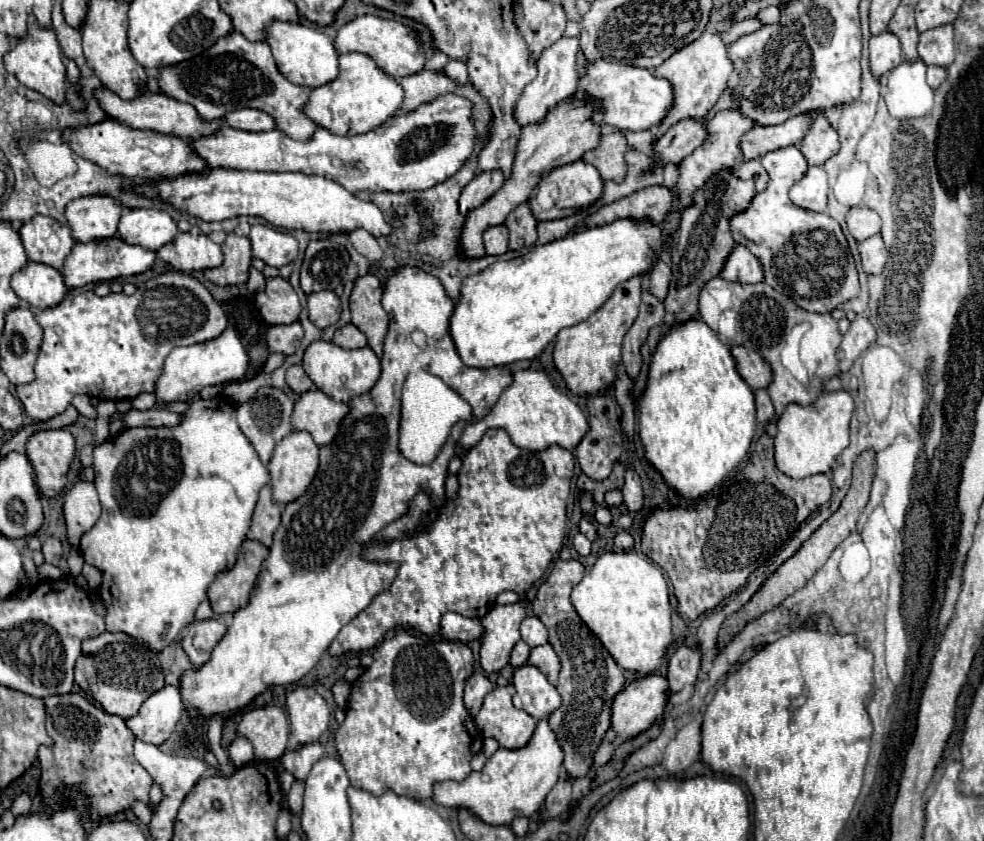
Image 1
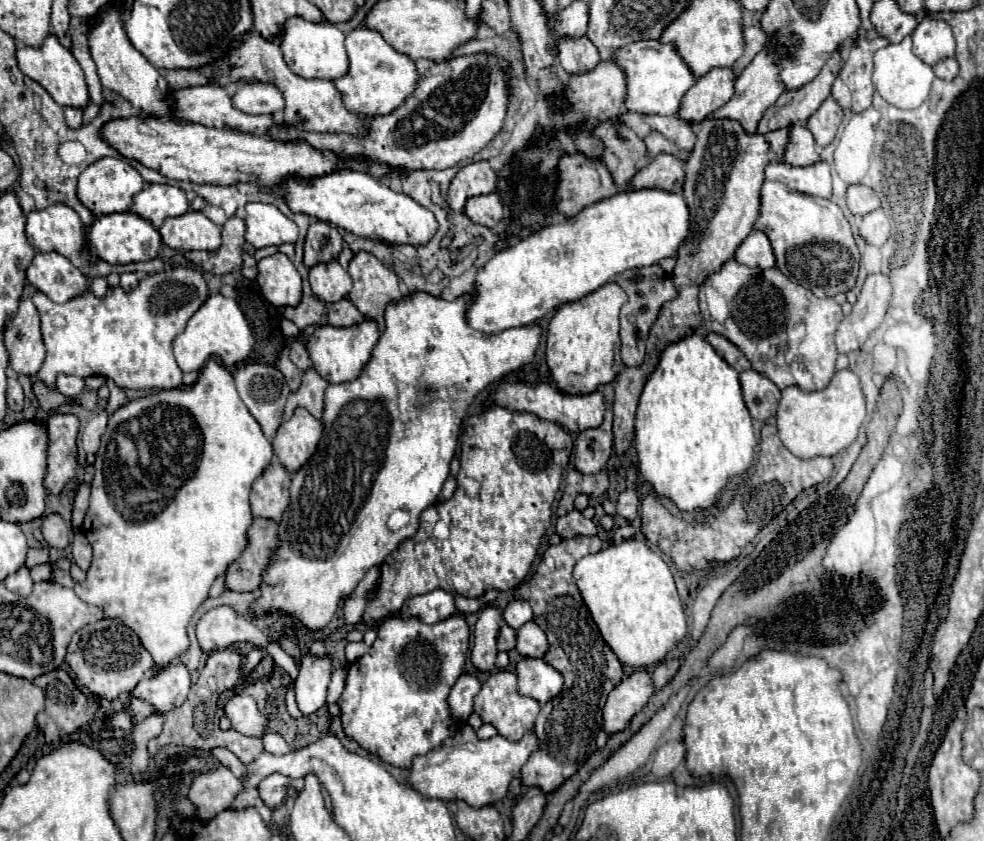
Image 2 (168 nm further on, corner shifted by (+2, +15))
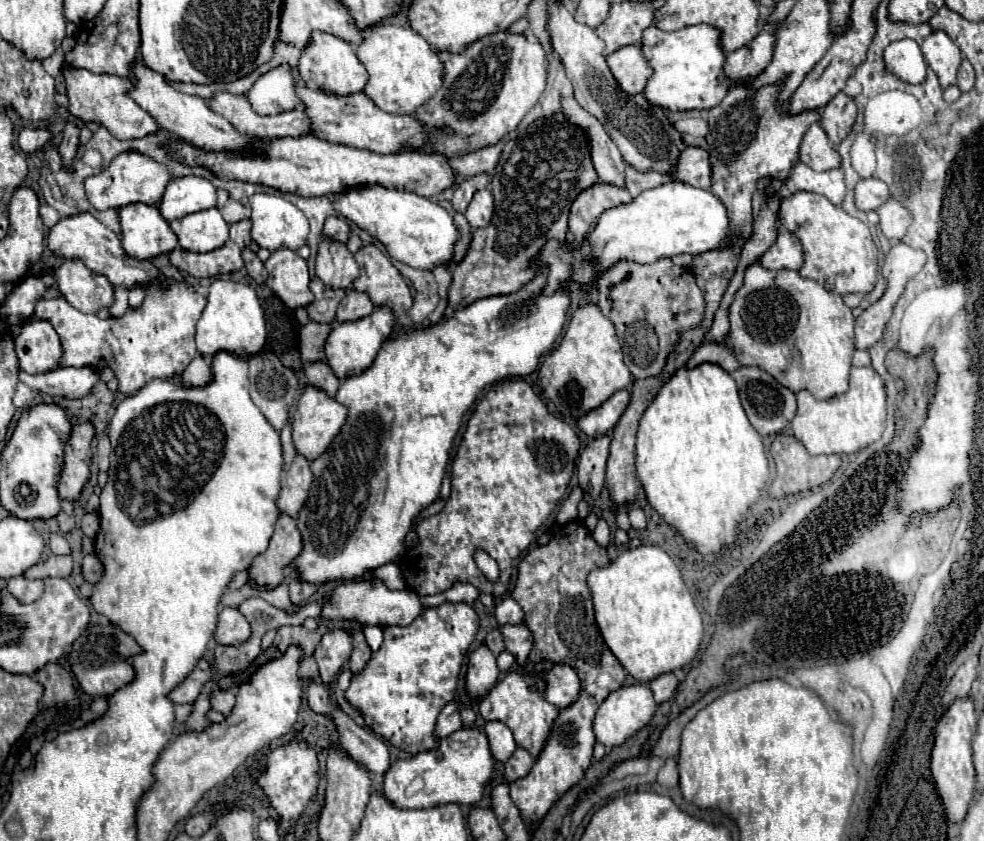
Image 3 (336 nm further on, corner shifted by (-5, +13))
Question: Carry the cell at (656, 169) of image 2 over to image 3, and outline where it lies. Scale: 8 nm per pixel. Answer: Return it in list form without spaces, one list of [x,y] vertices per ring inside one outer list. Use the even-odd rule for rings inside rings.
[[[686,146],[670,172],[670,180],[676,182],[686,182],[690,186],[698,188],[708,188],[710,186],[710,162],[708,162],[708,152],[702,148]]]

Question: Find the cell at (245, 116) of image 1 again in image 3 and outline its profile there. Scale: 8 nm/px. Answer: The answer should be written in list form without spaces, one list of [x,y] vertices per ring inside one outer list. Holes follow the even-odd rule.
[[[278,66],[256,80],[248,92],[248,102],[258,114],[280,114],[294,110],[300,102],[294,92],[294,74],[288,66]]]

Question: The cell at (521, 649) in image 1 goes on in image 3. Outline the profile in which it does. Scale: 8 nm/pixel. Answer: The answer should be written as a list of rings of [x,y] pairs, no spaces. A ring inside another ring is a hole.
[[[492,630],[488,636],[486,636],[486,646],[498,656],[502,654],[506,648],[504,648],[504,638],[502,638],[502,632],[500,630]]]

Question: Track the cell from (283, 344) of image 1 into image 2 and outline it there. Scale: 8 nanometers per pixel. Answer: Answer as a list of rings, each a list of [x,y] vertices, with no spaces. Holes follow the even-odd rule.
[[[305,296],[299,306],[285,308],[285,318],[295,322],[299,328],[307,328],[319,324],[325,314],[325,308],[327,304],[323,304],[323,300],[319,300],[317,296]]]

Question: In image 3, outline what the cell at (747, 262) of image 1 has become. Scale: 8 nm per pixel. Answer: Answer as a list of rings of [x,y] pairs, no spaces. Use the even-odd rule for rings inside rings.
[[[780,226],[776,242],[762,254],[758,262],[768,270],[798,270],[802,266],[802,248],[796,236]]]

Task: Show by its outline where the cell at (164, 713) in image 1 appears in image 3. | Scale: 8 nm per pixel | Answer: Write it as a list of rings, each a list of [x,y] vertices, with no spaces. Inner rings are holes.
[[[202,658],[196,664],[196,668],[168,694],[168,698],[174,704],[192,704],[198,698],[198,692],[200,692],[202,684],[210,678],[210,674],[212,674],[212,668],[210,668],[208,660]]]

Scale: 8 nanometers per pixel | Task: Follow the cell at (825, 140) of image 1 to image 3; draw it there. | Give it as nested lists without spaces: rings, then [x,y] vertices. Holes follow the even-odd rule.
[[[838,92],[822,110],[820,126],[826,132],[828,140],[832,144],[838,144],[844,136],[847,136],[855,123],[857,117],[857,107],[844,92]]]

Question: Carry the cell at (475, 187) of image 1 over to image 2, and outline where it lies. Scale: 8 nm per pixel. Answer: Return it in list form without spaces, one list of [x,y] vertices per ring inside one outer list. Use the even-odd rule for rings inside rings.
[[[487,160],[471,162],[463,166],[457,172],[457,176],[451,180],[449,190],[447,190],[447,204],[455,212],[461,212],[467,198],[489,194],[495,190],[495,184],[497,184],[497,178]]]

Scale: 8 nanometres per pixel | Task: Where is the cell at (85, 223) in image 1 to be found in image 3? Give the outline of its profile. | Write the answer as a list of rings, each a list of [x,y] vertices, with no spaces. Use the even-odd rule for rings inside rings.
[[[124,152],[116,156],[108,168],[104,168],[100,174],[86,178],[86,198],[96,210],[110,210],[110,208],[124,208],[134,202],[156,206],[164,194],[166,184],[172,180],[172,176],[166,172],[166,168],[152,158],[138,154],[138,152]]]

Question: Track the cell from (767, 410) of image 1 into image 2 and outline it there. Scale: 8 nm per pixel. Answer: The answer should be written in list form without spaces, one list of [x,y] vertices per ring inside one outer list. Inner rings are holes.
[[[755,370],[741,372],[739,382],[751,418],[759,422],[767,422],[769,418],[773,418],[777,412],[781,390],[769,378],[765,378]]]

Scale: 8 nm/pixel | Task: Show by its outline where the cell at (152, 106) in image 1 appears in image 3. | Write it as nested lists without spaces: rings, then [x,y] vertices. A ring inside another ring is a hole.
[[[214,92],[208,100],[210,108],[224,116],[240,134],[274,140],[284,136],[304,136],[310,132],[310,122],[302,106],[276,116],[260,116],[250,108],[246,96],[236,96],[230,92]]]

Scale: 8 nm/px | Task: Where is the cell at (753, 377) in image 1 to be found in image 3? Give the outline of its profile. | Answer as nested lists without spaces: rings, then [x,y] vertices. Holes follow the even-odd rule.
[[[702,342],[702,346],[694,352],[694,356],[688,360],[688,368],[694,368],[702,362],[714,362],[722,366],[728,372],[734,372],[738,366],[742,366],[736,358],[736,354],[722,342]]]

